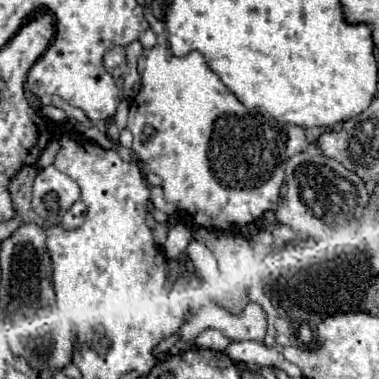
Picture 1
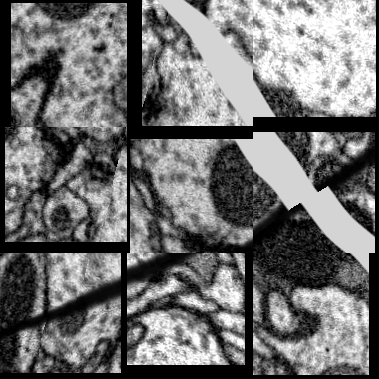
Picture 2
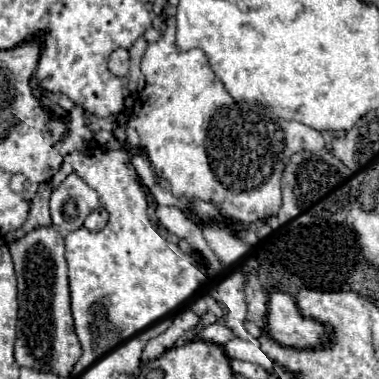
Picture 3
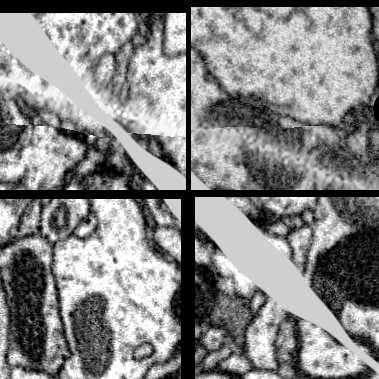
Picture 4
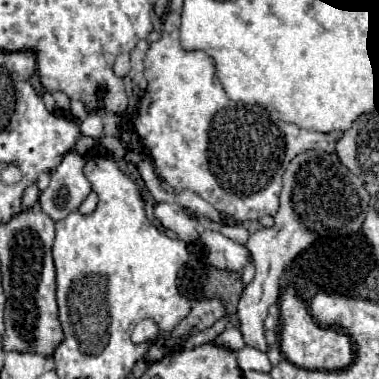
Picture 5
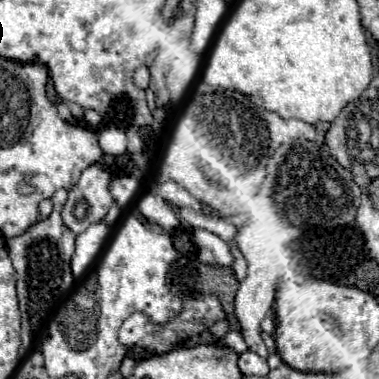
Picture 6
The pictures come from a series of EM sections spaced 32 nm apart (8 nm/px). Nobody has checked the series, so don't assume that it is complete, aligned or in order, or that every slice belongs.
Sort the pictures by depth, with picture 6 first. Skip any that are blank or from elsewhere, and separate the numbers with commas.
6, 5, 4, 3, 2, 1

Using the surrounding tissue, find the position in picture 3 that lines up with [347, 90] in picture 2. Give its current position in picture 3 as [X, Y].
[326, 100]

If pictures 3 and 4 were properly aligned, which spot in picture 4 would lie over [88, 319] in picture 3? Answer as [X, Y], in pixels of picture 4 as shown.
[78, 323]

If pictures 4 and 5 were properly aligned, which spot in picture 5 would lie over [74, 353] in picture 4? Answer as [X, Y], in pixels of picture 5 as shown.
[70, 336]

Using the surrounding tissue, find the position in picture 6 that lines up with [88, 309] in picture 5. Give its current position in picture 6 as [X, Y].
[75, 305]

